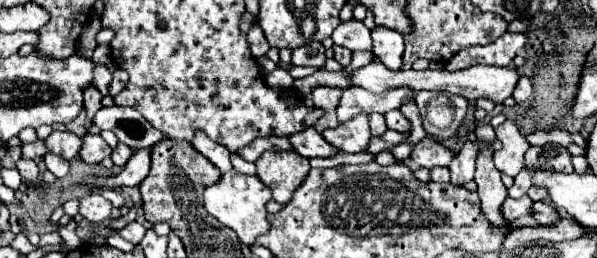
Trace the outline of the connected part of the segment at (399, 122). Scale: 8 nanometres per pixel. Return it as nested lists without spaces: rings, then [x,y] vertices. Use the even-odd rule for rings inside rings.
[[[398,109],[386,113],[386,123],[388,123],[388,129],[394,129],[394,131],[410,131],[410,121]]]

